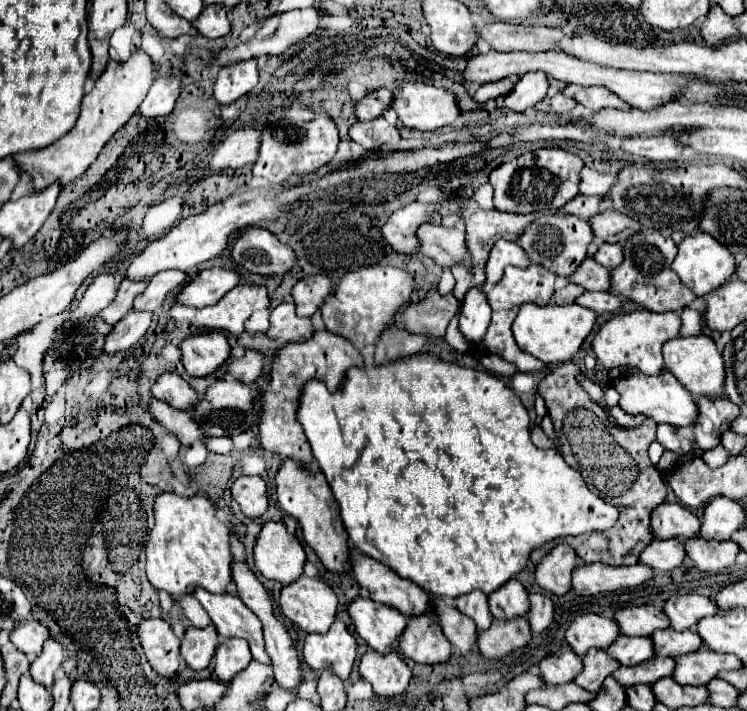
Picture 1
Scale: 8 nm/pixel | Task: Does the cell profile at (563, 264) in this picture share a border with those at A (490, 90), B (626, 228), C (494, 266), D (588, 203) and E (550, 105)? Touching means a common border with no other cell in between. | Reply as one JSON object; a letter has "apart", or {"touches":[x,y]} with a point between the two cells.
{"A":"apart","B":{"touches":[590,228]},"C":{"touches":[523,251]},"D":{"touches":[573,214]},"E":"apart"}

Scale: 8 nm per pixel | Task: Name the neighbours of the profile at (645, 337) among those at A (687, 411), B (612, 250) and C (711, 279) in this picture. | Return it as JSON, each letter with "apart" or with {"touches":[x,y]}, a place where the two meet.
{"A":{"touches":[641,370]},"B":"apart","C":"apart"}

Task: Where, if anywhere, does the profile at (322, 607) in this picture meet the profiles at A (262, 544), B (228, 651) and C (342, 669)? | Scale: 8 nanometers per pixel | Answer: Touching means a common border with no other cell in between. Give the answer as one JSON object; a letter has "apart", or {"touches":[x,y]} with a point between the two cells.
{"A":{"touches":[291,582]},"B":"apart","C":{"touches":[322,632]}}

